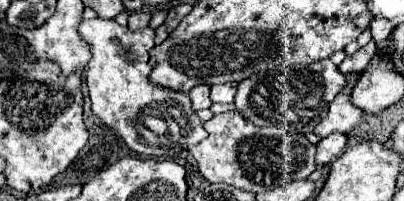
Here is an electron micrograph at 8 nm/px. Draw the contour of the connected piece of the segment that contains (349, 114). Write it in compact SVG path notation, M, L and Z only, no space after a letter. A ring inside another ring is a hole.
M341 92L331 102L329 114L327 114L327 118L323 122L319 122L319 126L315 128L315 134L319 138L325 138L325 136L329 136L333 132L347 134L347 132L351 132L361 122L361 116L363 116L363 112L357 106L351 104L349 96L345 96Z

